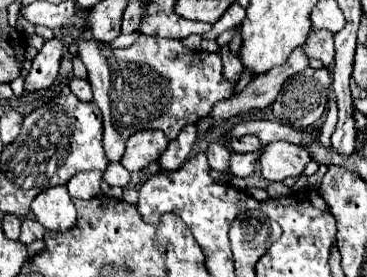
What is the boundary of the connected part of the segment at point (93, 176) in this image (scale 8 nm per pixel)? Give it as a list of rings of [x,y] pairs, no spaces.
[[[85,171],[85,173],[77,173],[71,177],[71,181],[67,183],[69,195],[77,197],[77,199],[93,199],[99,195],[99,185],[103,181],[103,173],[99,171]]]

